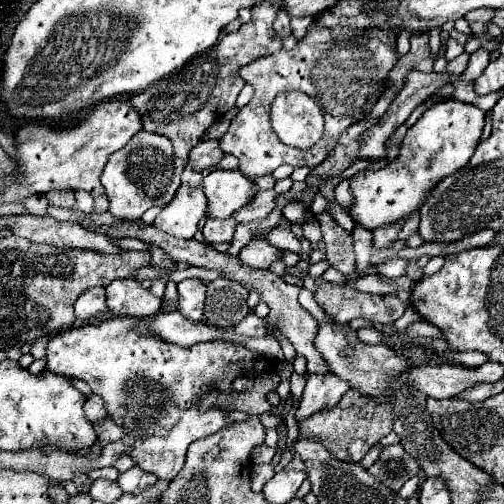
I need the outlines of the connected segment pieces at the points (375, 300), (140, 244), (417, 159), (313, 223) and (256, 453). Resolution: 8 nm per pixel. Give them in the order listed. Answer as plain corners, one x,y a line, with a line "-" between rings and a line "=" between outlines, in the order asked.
321,281
319,289
315,291
315,301
327,315
335,317
337,323
349,323
355,317
363,317
379,325
389,325
395,323
407,309
407,305
395,293
359,293
347,285
327,281
=
109,237
110,240
118,245
121,249
128,251
150,251
148,244
135,238
114,238
=
447,99
429,107
417,123
407,129
401,153
395,161
379,171
359,171
351,179
351,193
355,197
351,217
373,231
383,223
395,223
411,215
443,177
451,175
471,159
479,145
483,123
485,113
471,103
=
309,219
309,221
305,221
303,225
303,233
305,233
305,239
309,239
311,243
319,243
321,239
323,239
323,233
321,233
321,227
319,227
319,223
317,223
317,219
=
259,445
251,451
251,461
253,463
271,463
273,457
275,457
275,449
269,449
265,445

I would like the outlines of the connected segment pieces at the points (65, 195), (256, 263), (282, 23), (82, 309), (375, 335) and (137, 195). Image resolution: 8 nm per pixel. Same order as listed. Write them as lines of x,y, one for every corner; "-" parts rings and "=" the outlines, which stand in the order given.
51,191
51,193
47,193
45,197
49,199
49,205
65,207
65,209
75,209
73,191
=
253,237
241,251
239,251
239,259
241,263
249,265
249,267
257,267
257,269
269,269
277,259
283,257
283,249
277,249
275,245
271,245
267,239
261,237
=
279,9
279,13
277,13
277,19
275,19
275,33
277,33
281,39
285,39
285,37
291,35
289,15
287,15
283,9
=
93,287
93,289
85,291
75,303
75,315
77,315
79,323
87,323
105,311
107,311
107,305
105,305
105,289
103,287
=
359,329
357,333
359,340
367,343
367,345
387,343
387,337
385,337
381,331
377,331
377,329
=
139,131
123,149
111,155
103,171
105,195
111,201
109,211
121,219
139,219
153,205
167,205
179,185
185,161
173,155
173,145
167,137
157,133

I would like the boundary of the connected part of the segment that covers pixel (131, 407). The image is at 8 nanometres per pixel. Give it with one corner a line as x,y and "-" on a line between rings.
109,317
99,323
61,331
47,345
47,369
55,375
85,381
105,401
107,415
125,429
125,435
135,433
127,455
141,469
171,481
183,469
189,443
231,425
229,411
213,407
201,413
197,399
215,391
213,383
225,379
231,367
235,367
235,377
257,375
269,371
273,361
245,345
229,341
179,347
153,333
141,333
137,327
139,319

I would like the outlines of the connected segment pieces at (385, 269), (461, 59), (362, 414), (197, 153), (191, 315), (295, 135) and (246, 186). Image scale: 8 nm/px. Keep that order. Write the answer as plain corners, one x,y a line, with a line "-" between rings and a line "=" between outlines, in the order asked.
393,258
379,265
379,273
385,277
401,277
407,271
409,261
400,258
=
461,53
459,57
455,57
453,61
449,61
449,63
447,63
445,73
449,73
449,75
461,75
463,67
467,65
467,59
469,59
469,55
467,55
467,53
=
349,389
341,403
333,407
333,411
325,411
325,415
313,415
313,419
305,419
305,423
299,425
299,437
315,437
325,445
325,449
339,461
361,461
363,455
387,433
391,433
393,415
391,405
379,405
375,401
369,401
359,395
359,391
=
217,139
201,141
189,153
189,163
199,173
205,171
205,169
209,169
209,167
215,167
221,159
223,159
223,151
221,151
=
183,279
177,285
179,291
179,311
185,313
187,319
199,321
203,317
205,303
205,285
201,279
=
299,91
277,95
271,107
271,121
277,137
285,145
301,149
313,147
323,131
321,109
309,95
301,95
=
211,171
205,177
203,193
209,201
207,213
217,219
231,217
251,199
253,183
241,171

